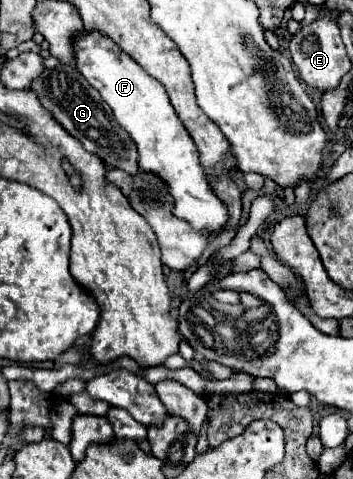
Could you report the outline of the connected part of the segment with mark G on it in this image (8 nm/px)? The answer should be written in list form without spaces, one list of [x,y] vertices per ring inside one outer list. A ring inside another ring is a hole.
[[[57,64],[53,70],[47,70],[45,72],[45,78],[43,78],[43,72],[41,72],[31,82],[29,88],[39,96],[41,106],[45,110],[49,110],[51,116],[73,138],[77,138],[87,152],[91,152],[97,158],[101,158],[107,168],[119,168],[119,170],[125,170],[127,174],[133,174],[133,176],[139,172],[139,166],[137,166],[137,146],[135,146],[135,142],[117,124],[111,108],[103,102],[103,98],[99,96],[99,92],[83,78],[83,74],[75,66]]]

